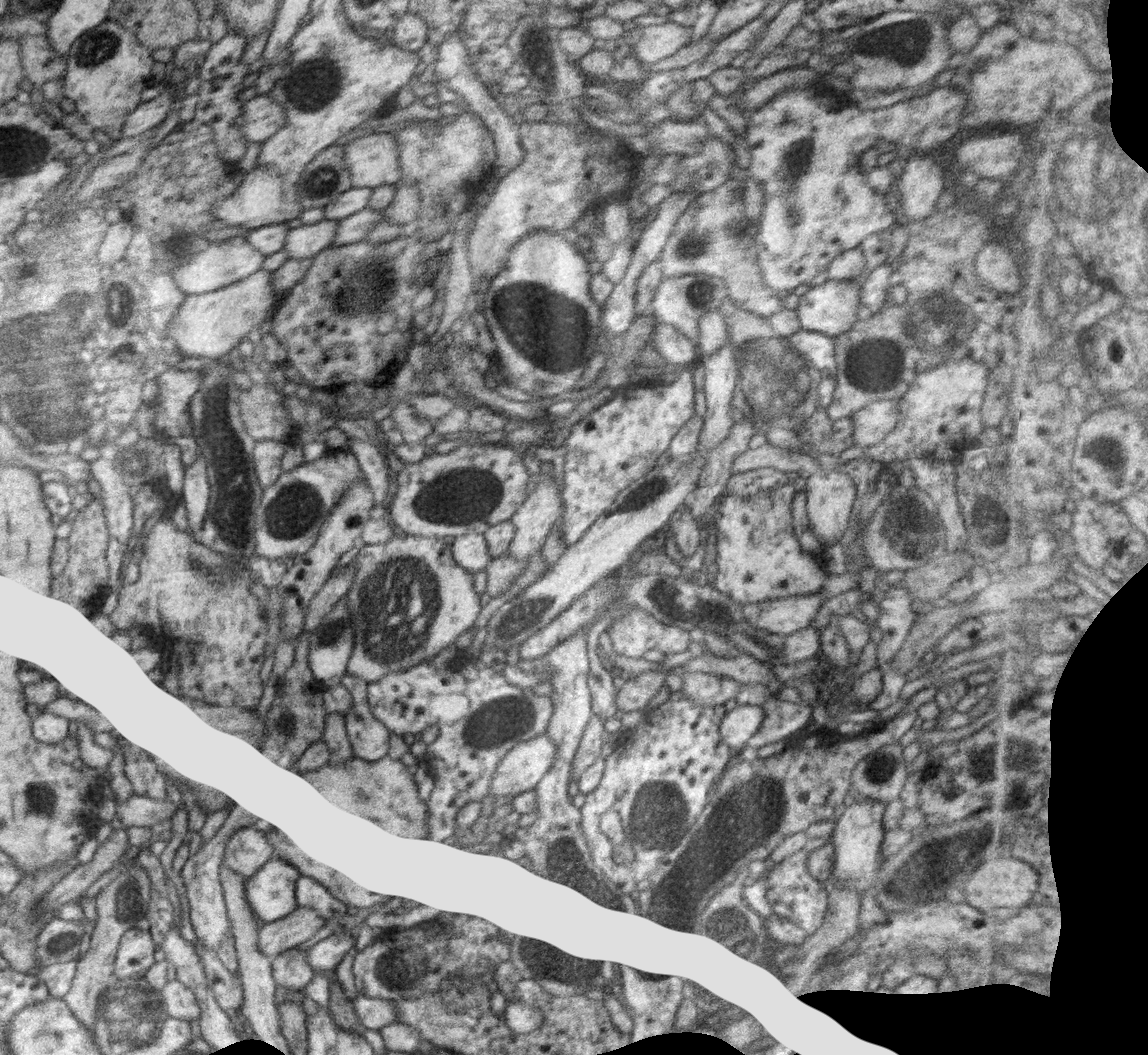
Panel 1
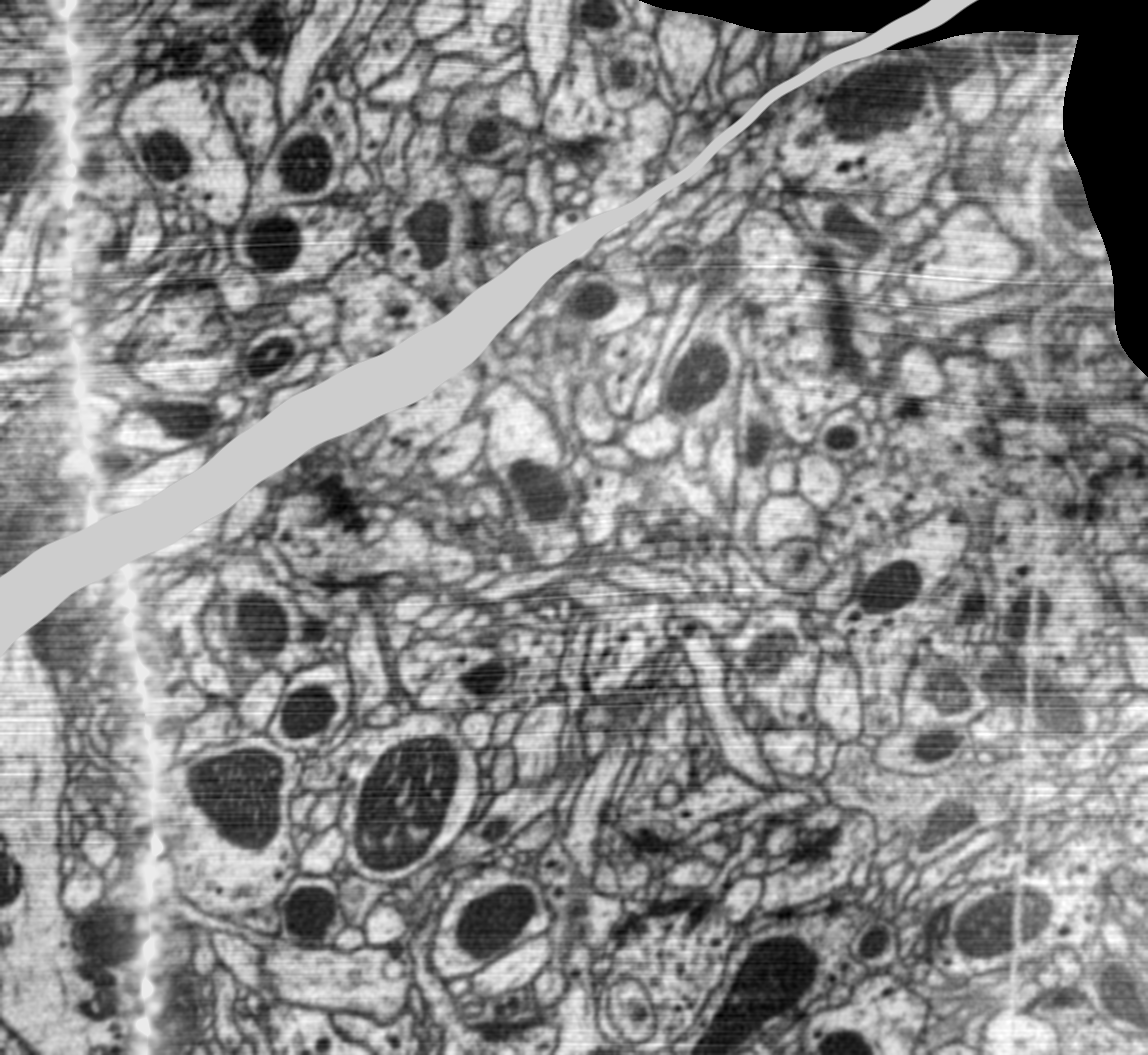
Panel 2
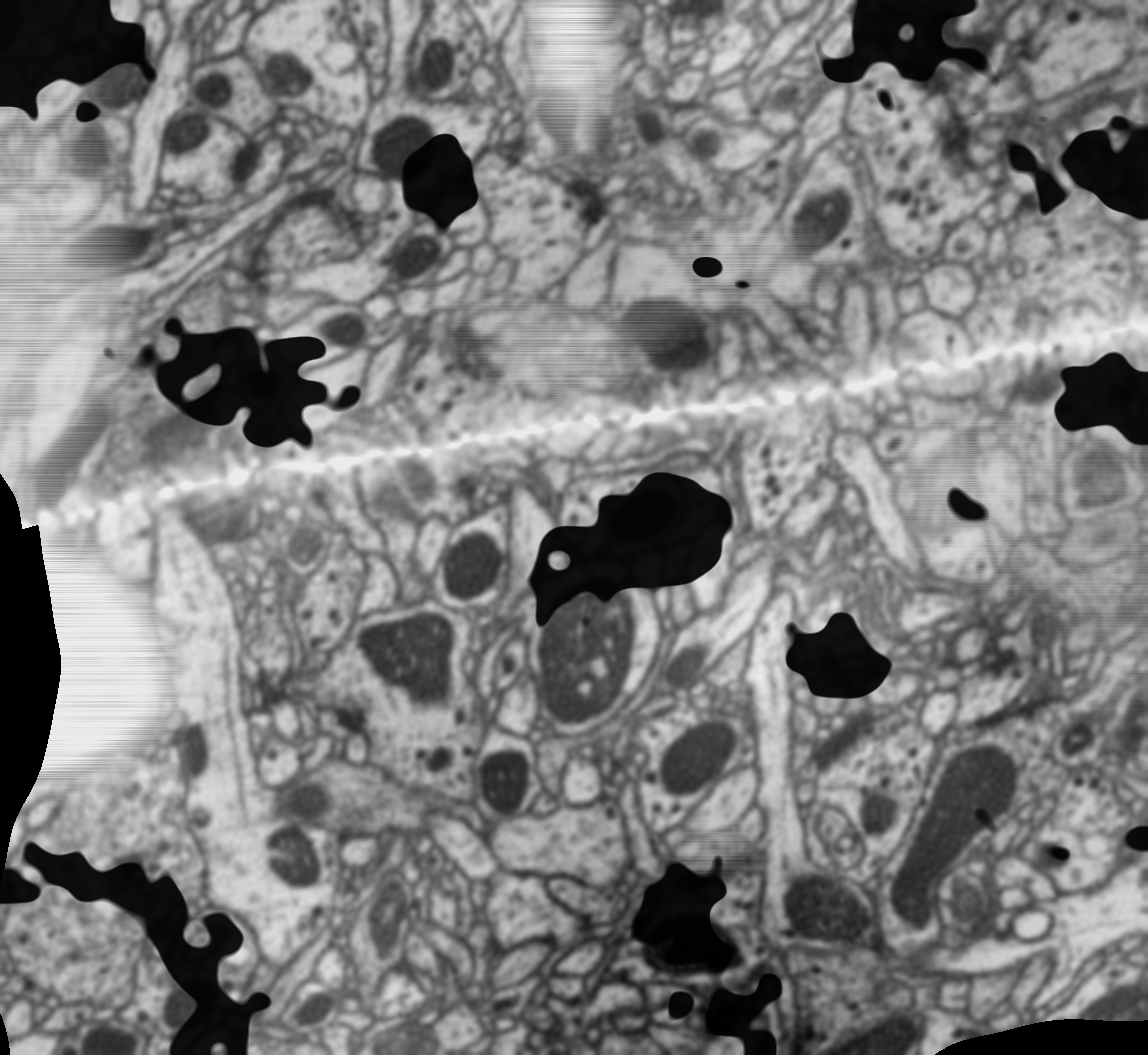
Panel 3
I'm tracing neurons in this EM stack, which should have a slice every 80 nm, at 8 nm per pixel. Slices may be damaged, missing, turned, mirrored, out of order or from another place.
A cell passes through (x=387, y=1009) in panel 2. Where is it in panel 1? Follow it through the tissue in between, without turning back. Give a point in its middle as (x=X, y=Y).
(x=376, y=804)

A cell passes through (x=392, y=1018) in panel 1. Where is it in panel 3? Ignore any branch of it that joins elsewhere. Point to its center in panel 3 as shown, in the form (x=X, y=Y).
(x=608, y=998)

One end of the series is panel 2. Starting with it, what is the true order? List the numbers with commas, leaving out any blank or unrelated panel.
2, 3, 1

